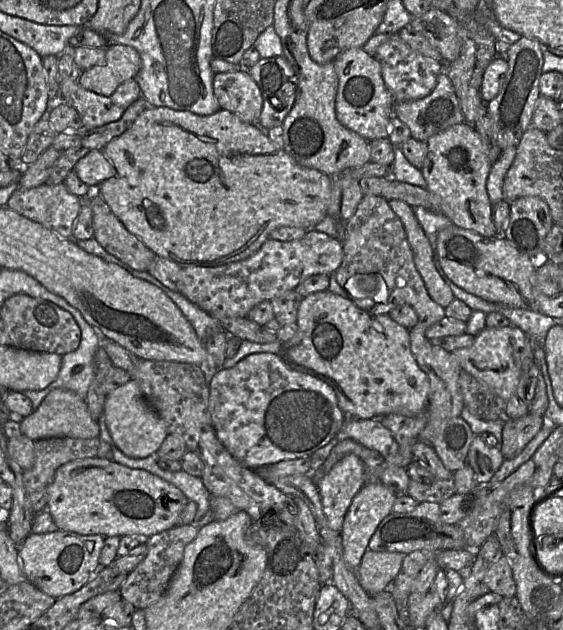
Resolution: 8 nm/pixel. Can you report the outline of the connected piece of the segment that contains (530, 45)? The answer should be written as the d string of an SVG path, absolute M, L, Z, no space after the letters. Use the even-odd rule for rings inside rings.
M524 36L503 48L503 56L508 61L508 71L498 94L487 103L494 135L501 151L510 146L518 146L525 131L532 126L533 112L541 96L539 80L544 61L541 43Z

